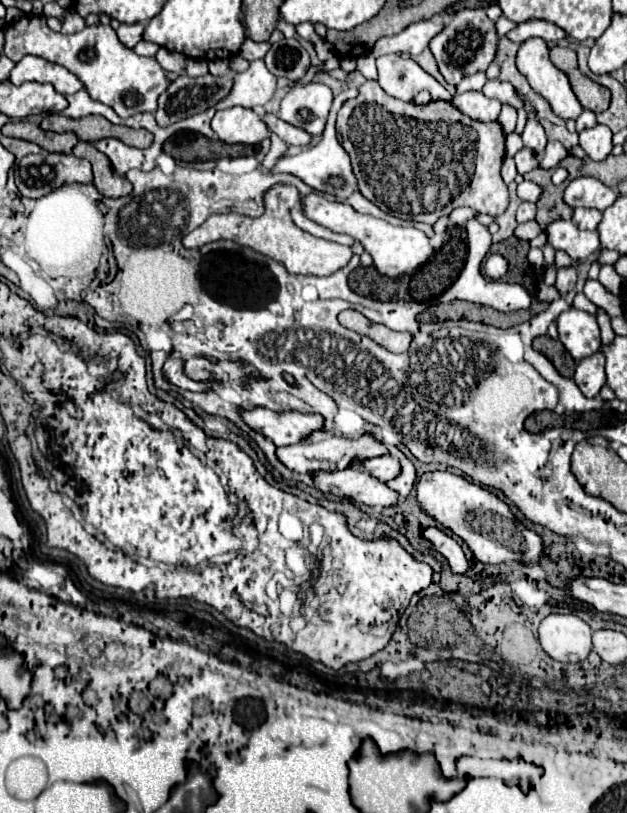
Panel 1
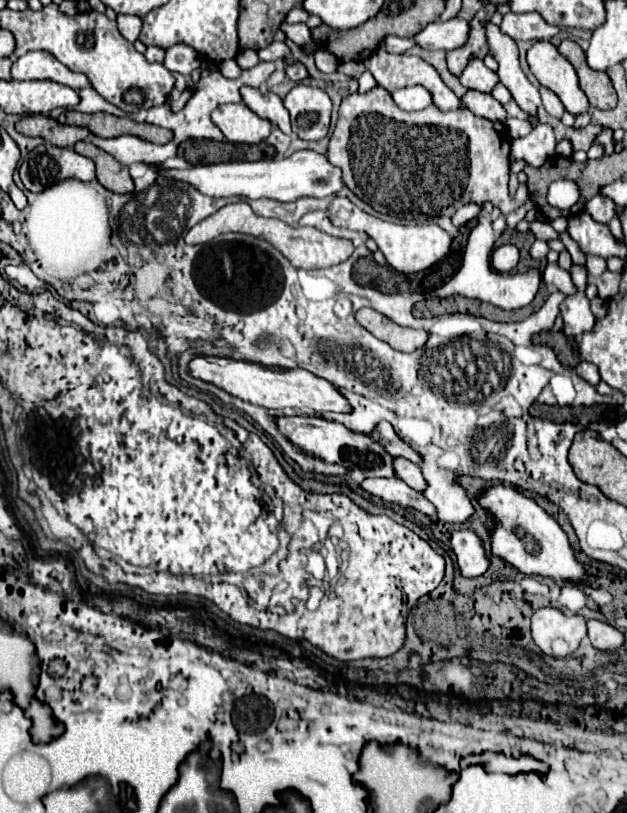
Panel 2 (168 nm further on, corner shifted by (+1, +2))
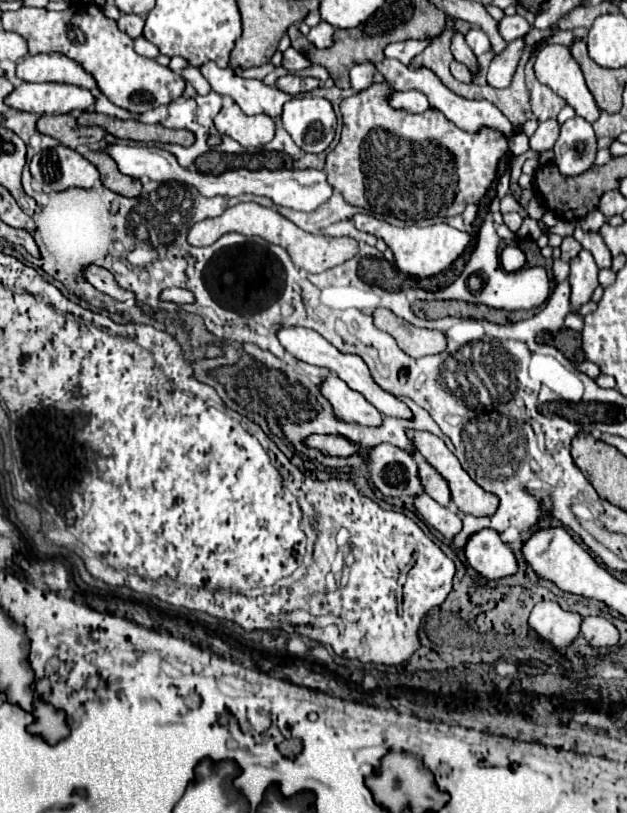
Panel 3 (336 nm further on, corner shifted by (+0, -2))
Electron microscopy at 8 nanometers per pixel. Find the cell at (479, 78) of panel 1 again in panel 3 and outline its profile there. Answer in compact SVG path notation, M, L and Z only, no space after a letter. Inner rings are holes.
M517 38L513 42L509 42L501 54L497 54L493 58L489 72L487 72L487 82L493 88L507 88L511 84L511 78L517 70L523 50L525 50L525 38Z

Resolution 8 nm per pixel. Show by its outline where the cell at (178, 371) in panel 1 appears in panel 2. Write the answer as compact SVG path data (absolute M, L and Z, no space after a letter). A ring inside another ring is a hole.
M196 356L190 360L188 370L194 378L214 384L216 388L246 400L250 404L266 406L266 408L310 408L314 412L350 412L350 406L346 398L324 378L318 378L310 374L308 370L302 368L292 368L292 370L272 370L260 364L252 364L246 360L228 360L228 362L212 362L206 356Z

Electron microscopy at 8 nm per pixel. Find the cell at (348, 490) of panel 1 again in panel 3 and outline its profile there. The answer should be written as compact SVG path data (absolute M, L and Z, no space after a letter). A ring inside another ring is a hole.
M421 494L415 498L415 508L423 516L427 524L431 524L435 530L439 530L447 538L455 538L461 532L461 516L457 512L451 512L449 508L441 506L429 494Z

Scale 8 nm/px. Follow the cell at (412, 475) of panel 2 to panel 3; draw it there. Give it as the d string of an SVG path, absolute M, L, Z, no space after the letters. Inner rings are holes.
M417 454L417 464L419 464L419 476L421 476L421 482L425 486L425 492L435 498L439 504L447 506L447 508L453 508L453 500L451 500L451 490L449 490L449 484L447 480L423 458Z

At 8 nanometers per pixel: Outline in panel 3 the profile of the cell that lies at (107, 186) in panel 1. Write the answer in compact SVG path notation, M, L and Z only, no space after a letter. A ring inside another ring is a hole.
M89 150L83 156L99 170L101 182L109 190L113 190L113 192L117 192L121 196L139 196L141 194L141 182L137 178L121 174L119 168L117 168L117 164L115 164L115 160L109 154Z

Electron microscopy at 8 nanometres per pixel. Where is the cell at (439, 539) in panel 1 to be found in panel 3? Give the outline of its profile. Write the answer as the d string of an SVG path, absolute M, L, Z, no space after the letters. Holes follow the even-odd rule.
M481 530L473 534L465 546L465 556L487 580L511 576L519 568L511 546L505 544L495 530Z

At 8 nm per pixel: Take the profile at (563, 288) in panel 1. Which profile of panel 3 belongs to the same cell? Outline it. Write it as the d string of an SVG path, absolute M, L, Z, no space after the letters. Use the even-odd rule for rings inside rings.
M565 236L565 238L563 238L563 244L561 244L561 258L563 258L565 262L569 262L571 258L575 258L575 256L579 254L579 250L581 250L581 244L579 244L573 236Z

